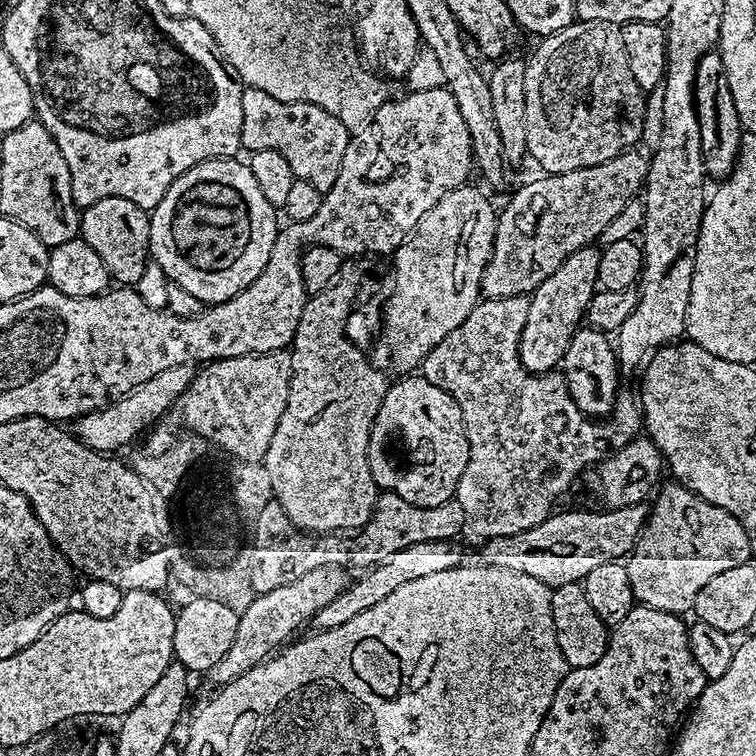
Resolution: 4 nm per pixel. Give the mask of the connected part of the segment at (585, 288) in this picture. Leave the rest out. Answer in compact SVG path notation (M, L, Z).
M599 247L579 248L528 296L526 326L522 326L522 334L516 344L518 358L528 372L550 372L563 365L566 346L570 346L570 338L581 327L588 303L592 300L599 261Z

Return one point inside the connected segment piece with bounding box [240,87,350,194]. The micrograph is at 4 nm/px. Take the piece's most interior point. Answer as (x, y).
(311, 139)

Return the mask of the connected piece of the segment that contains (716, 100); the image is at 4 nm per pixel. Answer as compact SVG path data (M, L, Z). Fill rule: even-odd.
M713 50L706 53L698 62L698 70L694 78L694 102L698 114L698 134L702 134L702 158L704 171L716 182L723 182L736 171L736 162L740 159L740 137L742 125L738 106L734 106L734 94L730 94L730 82L726 78L726 66L722 62L719 51Z

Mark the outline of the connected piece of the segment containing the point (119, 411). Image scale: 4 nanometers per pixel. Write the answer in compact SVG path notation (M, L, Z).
M194 364L170 366L170 370L162 370L162 374L154 374L150 382L142 382L132 392L127 392L124 397L96 412L88 412L85 416L77 416L74 421L74 435L88 448L105 454L119 453L119 448L124 448L139 432L144 432L159 416L168 412L168 407L179 401L180 395L190 386L196 377L198 368Z

